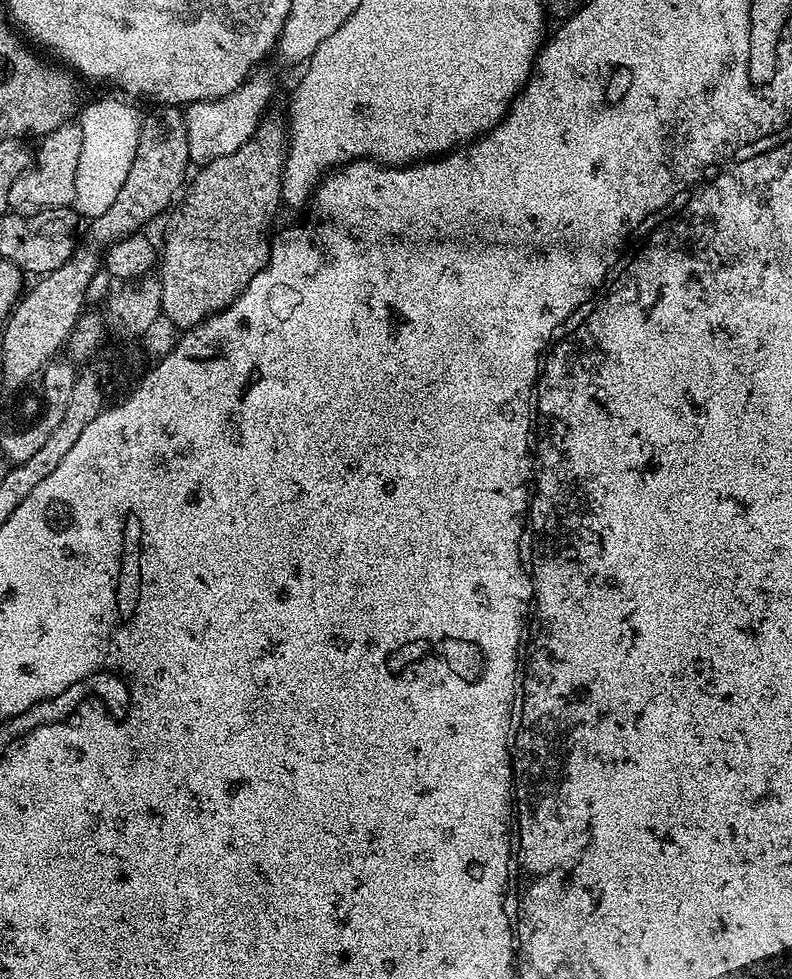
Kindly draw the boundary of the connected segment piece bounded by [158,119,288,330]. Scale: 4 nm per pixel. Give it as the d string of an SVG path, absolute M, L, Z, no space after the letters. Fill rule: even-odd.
M265 119L257 126L255 134L241 148L234 150L234 154L226 154L226 158L214 158L214 162L203 165L201 172L204 173L193 182L192 189L189 190L188 197L184 200L184 205L169 218L168 229L164 232L164 248L162 244L162 263L158 268L158 279L160 281L160 311L165 321L168 319L174 327L180 328L179 330L195 328L207 317L213 316L214 313L220 312L223 308L229 308L243 294L251 280L268 265L272 249L270 235L268 236L268 212L274 211L282 204L280 187L284 181L284 153L287 150L288 133L285 125L281 121L279 124L276 120Z

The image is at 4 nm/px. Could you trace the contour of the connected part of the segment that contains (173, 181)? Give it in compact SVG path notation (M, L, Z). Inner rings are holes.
M168 106L160 112L141 127L135 160L113 205L105 214L93 217L91 221L90 240L96 248L107 249L117 241L139 233L142 226L169 206L182 184L186 168L190 166L183 111Z

